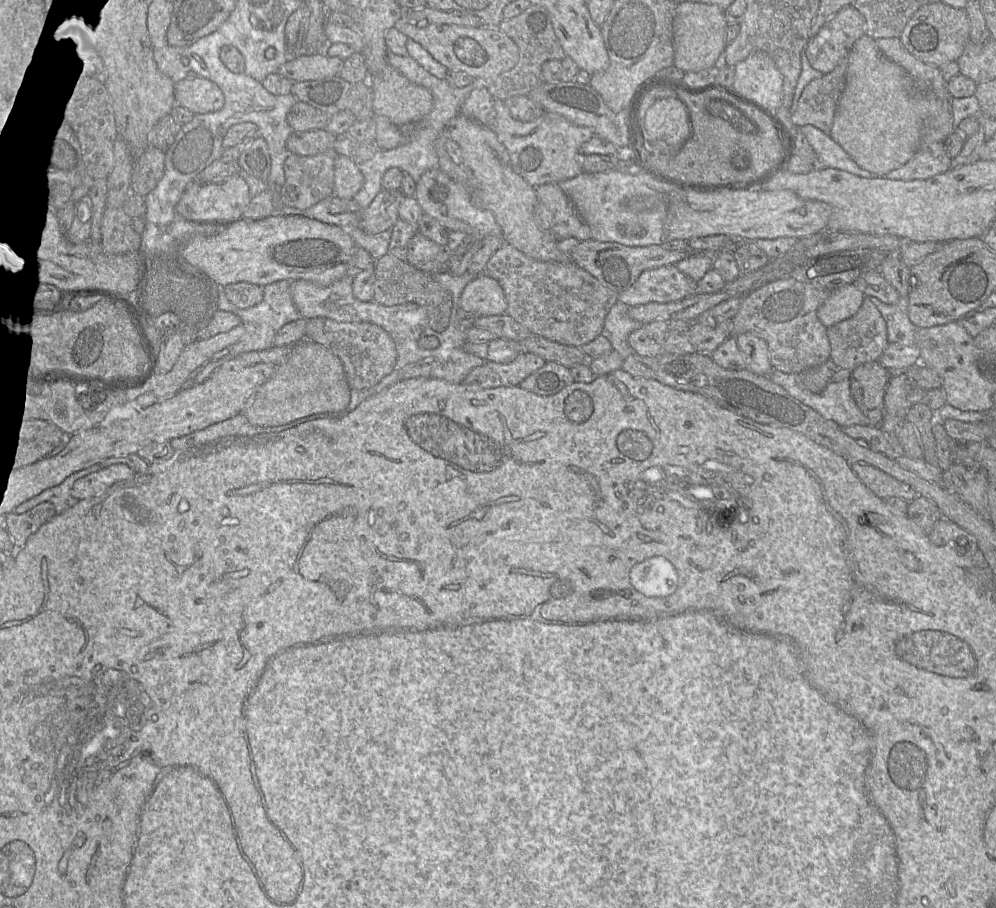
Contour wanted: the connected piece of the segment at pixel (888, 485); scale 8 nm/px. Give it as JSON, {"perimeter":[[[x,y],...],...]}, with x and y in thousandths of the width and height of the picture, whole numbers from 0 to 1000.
{"perimeter":[[[863,509],[855,510],[853,514],[866,533],[885,550],[902,547],[914,554],[922,546],[915,534],[881,514]]]}

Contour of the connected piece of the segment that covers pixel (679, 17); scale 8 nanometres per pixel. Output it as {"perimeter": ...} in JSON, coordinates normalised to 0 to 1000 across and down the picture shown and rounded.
{"perimeter":[[[694,1],[681,3],[675,26],[678,74],[689,80],[718,73],[730,50],[730,28],[728,12],[718,4]]]}

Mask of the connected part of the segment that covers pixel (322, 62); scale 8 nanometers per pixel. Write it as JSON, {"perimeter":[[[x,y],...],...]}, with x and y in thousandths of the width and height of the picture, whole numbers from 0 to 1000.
{"perimeter":[[[326,57],[300,59],[282,72],[277,80],[294,90],[322,88],[340,83],[344,68],[343,65],[329,62]]]}

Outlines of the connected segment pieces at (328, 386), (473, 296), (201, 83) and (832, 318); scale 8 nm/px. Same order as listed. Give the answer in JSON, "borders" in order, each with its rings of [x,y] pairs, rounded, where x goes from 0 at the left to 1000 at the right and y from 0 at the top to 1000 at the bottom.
{"borders":[[[[304,374],[293,381],[291,392],[267,421],[250,437],[241,456],[257,470],[278,470],[308,461],[301,468],[320,459],[342,459],[351,444],[351,426],[344,402],[331,385],[318,378]]],[[[482,302],[465,318],[461,340],[477,349],[500,348],[508,346],[509,333],[500,311]]],[[[198,84],[175,93],[176,116],[189,120],[195,127],[220,122],[225,105],[214,89]]],[[[856,312],[834,320],[820,341],[820,349],[829,360],[853,350],[863,340],[868,325]]]]}

